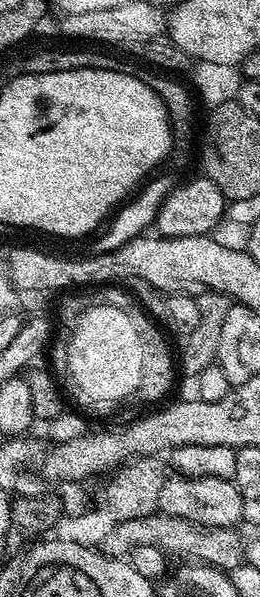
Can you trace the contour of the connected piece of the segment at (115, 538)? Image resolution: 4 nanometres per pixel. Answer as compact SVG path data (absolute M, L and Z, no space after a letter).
M161 512L149 514L135 520L113 523L111 529L103 536L100 549L103 554L113 558L126 558L138 546L157 548L167 555L179 554L182 560L204 562L218 570L234 572L244 562L244 539L238 530L226 526L202 526L182 517L172 517Z

